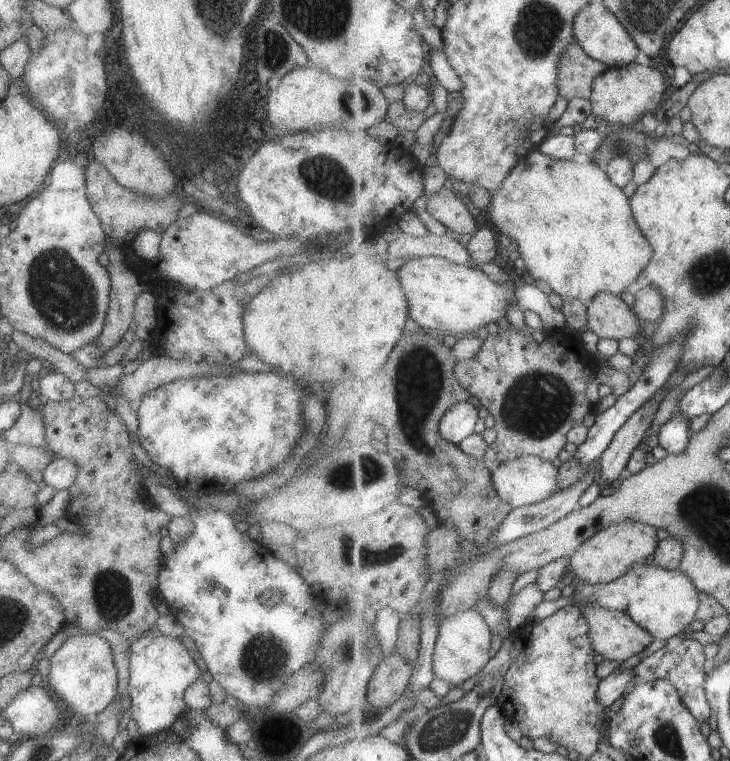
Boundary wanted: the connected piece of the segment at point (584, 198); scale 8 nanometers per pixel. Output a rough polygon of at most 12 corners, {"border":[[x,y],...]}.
{"border":[[536,148],[489,212],[556,298],[634,291],[631,198]]}

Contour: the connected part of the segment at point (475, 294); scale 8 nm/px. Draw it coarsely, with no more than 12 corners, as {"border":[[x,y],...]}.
{"border":[[438,255],[399,270],[411,318],[461,337],[506,317],[515,288]]}

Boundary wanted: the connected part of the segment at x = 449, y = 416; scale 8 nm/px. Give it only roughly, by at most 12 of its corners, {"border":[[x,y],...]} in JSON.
{"border":[[460,401],[444,415],[442,436],[460,445],[474,435],[480,409]]}

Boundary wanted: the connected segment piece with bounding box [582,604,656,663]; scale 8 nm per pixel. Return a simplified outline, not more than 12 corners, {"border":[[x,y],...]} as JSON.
{"border":[[582,607],[598,654],[626,662],[655,636],[626,611]]}

